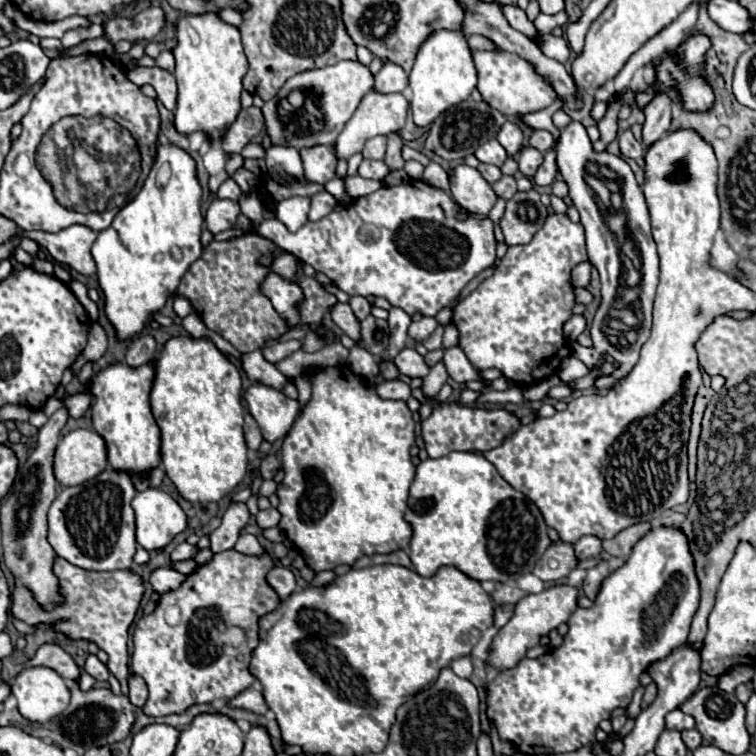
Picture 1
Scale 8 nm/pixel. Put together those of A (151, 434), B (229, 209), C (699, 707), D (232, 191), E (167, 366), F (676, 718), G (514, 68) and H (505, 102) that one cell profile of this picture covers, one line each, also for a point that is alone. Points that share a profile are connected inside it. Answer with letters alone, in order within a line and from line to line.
A
B
C
D
E
F
G H

